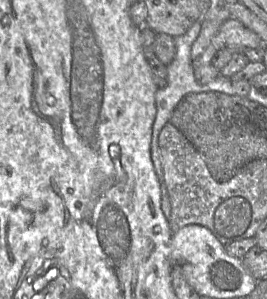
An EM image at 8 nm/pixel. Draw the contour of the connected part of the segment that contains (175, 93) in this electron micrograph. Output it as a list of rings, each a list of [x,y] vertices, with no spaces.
[[[197,21],[188,29],[188,31],[185,34],[177,36],[177,37],[173,37],[175,41],[175,46],[176,46],[176,54],[172,62],[166,66],[167,67],[167,84],[163,88],[158,88],[155,93],[156,116],[155,116],[153,126],[152,126],[150,155],[151,155],[151,160],[153,163],[155,173],[157,175],[157,178],[160,184],[161,208],[165,217],[169,221],[169,223],[170,223],[170,217],[171,217],[171,203],[168,196],[166,184],[164,181],[164,174],[163,174],[162,164],[160,161],[160,153],[159,153],[159,148],[158,148],[158,136],[160,134],[160,131],[162,130],[165,124],[170,123],[170,120],[171,120],[171,117],[175,108],[180,103],[180,101],[189,93],[213,91],[213,92],[225,93],[228,95],[234,95],[234,89],[232,87],[231,80],[229,78],[221,76],[220,74],[211,82],[204,85],[199,84],[196,81],[190,55],[191,55],[192,45],[194,41],[196,40],[196,38],[198,37],[200,29],[201,29],[201,22]]]

